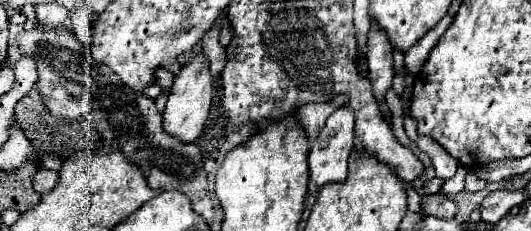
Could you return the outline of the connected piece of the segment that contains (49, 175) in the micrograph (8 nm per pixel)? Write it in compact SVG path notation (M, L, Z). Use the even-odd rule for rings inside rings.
M39 168L39 170L37 170L37 174L31 178L35 192L43 194L45 190L53 190L53 186L57 184L57 176L59 176L59 174L57 174L57 172L53 172L53 170Z

